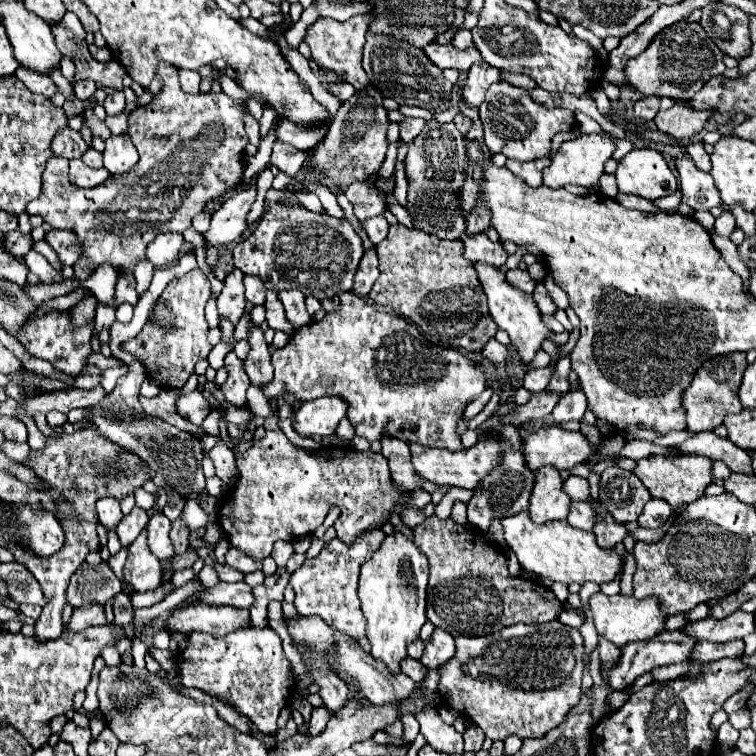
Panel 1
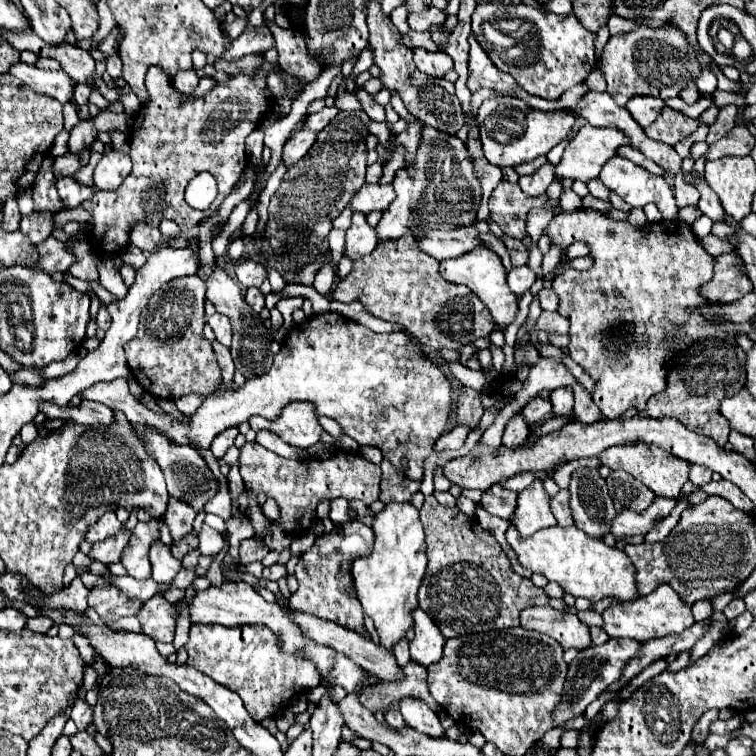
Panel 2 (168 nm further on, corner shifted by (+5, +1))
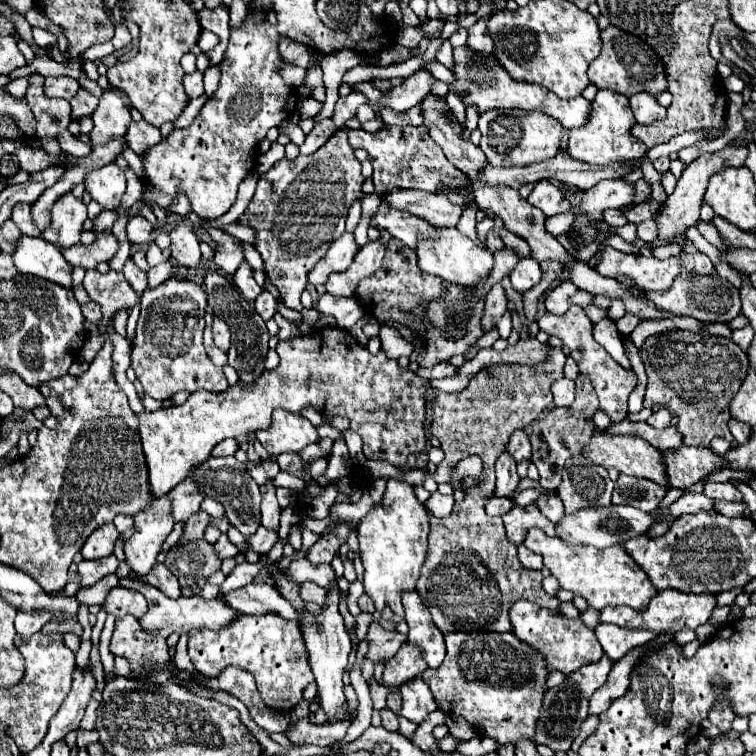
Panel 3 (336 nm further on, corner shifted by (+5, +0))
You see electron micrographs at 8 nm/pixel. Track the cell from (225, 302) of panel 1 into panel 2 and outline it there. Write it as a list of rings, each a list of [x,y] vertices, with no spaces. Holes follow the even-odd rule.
[[[213,313],[211,317],[207,317],[207,323],[213,327],[217,339],[223,343],[223,345],[231,345],[231,323],[225,315],[221,313]]]

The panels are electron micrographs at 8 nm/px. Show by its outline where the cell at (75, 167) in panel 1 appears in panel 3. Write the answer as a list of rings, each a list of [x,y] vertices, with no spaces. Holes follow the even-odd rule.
[[[73,194],[61,196],[51,210],[51,224],[43,230],[43,240],[55,248],[71,248],[79,244],[83,222],[87,220],[87,206]]]

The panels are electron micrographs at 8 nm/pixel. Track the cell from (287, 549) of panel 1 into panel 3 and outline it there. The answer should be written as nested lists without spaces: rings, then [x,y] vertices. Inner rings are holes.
[[[267,480],[261,486],[261,496],[263,496],[263,502],[261,502],[261,526],[277,530],[279,528],[281,508],[279,508],[277,498],[275,498],[275,484],[273,484],[273,480]]]

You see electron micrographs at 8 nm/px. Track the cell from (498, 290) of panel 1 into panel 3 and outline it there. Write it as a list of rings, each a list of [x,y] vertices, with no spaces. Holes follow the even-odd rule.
[[[455,226],[453,228],[439,228],[439,236],[435,240],[419,240],[415,254],[417,254],[417,264],[423,272],[439,276],[447,282],[453,284],[463,284],[463,286],[471,286],[471,284],[479,284],[487,278],[487,274],[493,268],[493,254],[489,250],[485,250],[479,242],[467,238],[465,234],[461,234]]]

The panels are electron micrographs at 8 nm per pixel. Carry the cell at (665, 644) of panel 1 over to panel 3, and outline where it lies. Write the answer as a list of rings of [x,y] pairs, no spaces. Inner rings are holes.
[[[603,656],[597,664],[587,664],[587,666],[579,668],[577,672],[569,674],[567,678],[561,672],[551,672],[547,676],[547,688],[551,688],[551,690],[545,692],[543,706],[539,712],[539,720],[535,724],[533,742],[549,746],[553,752],[559,752],[559,750],[567,752],[571,748],[571,742],[577,738],[583,720],[587,718],[587,700],[591,698],[591,694],[597,688],[601,688],[605,684],[611,666],[613,666],[611,660],[607,656]],[[563,680],[565,680],[565,684],[561,686]]]

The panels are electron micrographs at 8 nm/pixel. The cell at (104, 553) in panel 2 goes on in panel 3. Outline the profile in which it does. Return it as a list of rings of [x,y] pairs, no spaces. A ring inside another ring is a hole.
[[[107,556],[107,560],[83,560],[77,566],[77,574],[81,576],[79,588],[89,588],[95,586],[101,578],[107,574],[113,574],[119,566],[119,560],[115,556]]]

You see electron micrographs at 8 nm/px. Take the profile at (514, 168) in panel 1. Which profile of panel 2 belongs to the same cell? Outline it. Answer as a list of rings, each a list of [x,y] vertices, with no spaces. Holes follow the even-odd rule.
[[[545,163],[533,175],[521,175],[519,177],[519,185],[521,185],[521,189],[523,189],[525,195],[537,197],[537,195],[543,195],[545,193],[545,189],[549,187],[549,183],[553,179],[555,179],[553,165],[551,163]]]

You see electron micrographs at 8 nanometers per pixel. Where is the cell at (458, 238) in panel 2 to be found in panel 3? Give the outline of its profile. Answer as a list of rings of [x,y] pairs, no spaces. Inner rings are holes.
[[[381,202],[377,212],[371,216],[371,226],[379,232],[389,232],[393,238],[401,240],[409,248],[415,250],[415,240],[419,236],[435,236],[437,228],[433,228],[427,220],[411,216],[405,210],[397,210],[387,202]]]

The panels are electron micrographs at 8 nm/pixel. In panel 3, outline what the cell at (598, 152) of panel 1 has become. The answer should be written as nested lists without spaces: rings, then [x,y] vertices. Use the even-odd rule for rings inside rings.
[[[599,90],[587,122],[581,128],[569,130],[569,156],[587,164],[611,164],[611,162],[625,162],[625,160],[639,160],[647,146],[641,140],[635,140],[631,128],[635,126],[635,118],[629,106],[629,98],[621,96],[611,90]]]

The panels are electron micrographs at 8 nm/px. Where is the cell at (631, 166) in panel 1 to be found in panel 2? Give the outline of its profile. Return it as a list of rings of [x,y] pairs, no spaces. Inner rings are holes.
[[[619,155],[611,157],[603,165],[599,177],[631,207],[645,207],[647,203],[655,203],[663,211],[665,219],[677,217],[675,197],[665,177],[653,175],[645,167]]]

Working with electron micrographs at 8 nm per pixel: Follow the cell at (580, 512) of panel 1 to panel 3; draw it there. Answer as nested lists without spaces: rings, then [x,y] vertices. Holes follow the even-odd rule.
[[[557,494],[545,496],[545,500],[543,500],[543,496],[539,496],[535,504],[541,510],[541,514],[547,516],[551,522],[555,522],[555,520],[559,520],[559,516],[563,516],[563,502],[559,500]]]

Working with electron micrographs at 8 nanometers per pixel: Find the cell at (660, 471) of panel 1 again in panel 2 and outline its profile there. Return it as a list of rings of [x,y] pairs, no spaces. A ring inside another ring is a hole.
[[[645,445],[611,447],[611,449],[603,451],[603,455],[599,455],[599,459],[609,469],[627,471],[635,479],[639,479],[641,483],[645,483],[655,495],[669,497],[669,499],[675,499],[675,497],[681,495],[681,489],[689,481],[689,471],[691,471],[691,463],[683,463],[683,459],[679,459],[679,457],[667,453],[667,451],[659,451],[657,447],[651,449],[651,447],[645,447]]]

